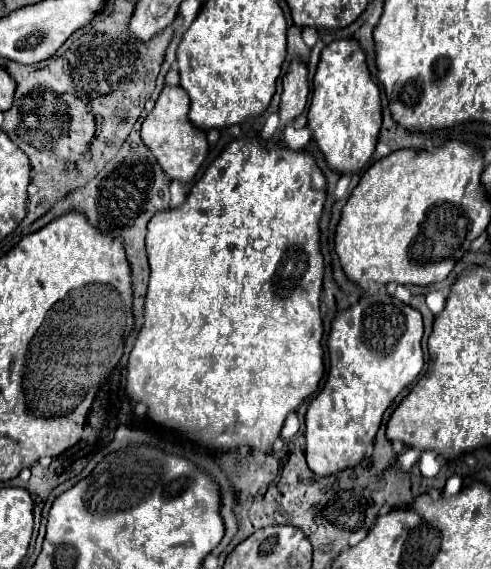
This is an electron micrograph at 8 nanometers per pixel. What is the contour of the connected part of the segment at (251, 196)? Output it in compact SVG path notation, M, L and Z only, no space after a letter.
M258 136L235 139L213 160L201 180L191 188L187 200L175 210L163 210L151 224L147 224L147 258L151 266L147 296L145 296L145 324L133 344L127 364L125 392L133 402L147 404L147 416L185 438L209 450L237 450L247 446L251 450L269 452L279 438L281 426L289 412L293 412L307 396L319 388L323 376L323 320L319 314L319 296L323 282L323 256L319 252L319 218L325 204L325 176L307 152L293 152L285 146L267 148Z

